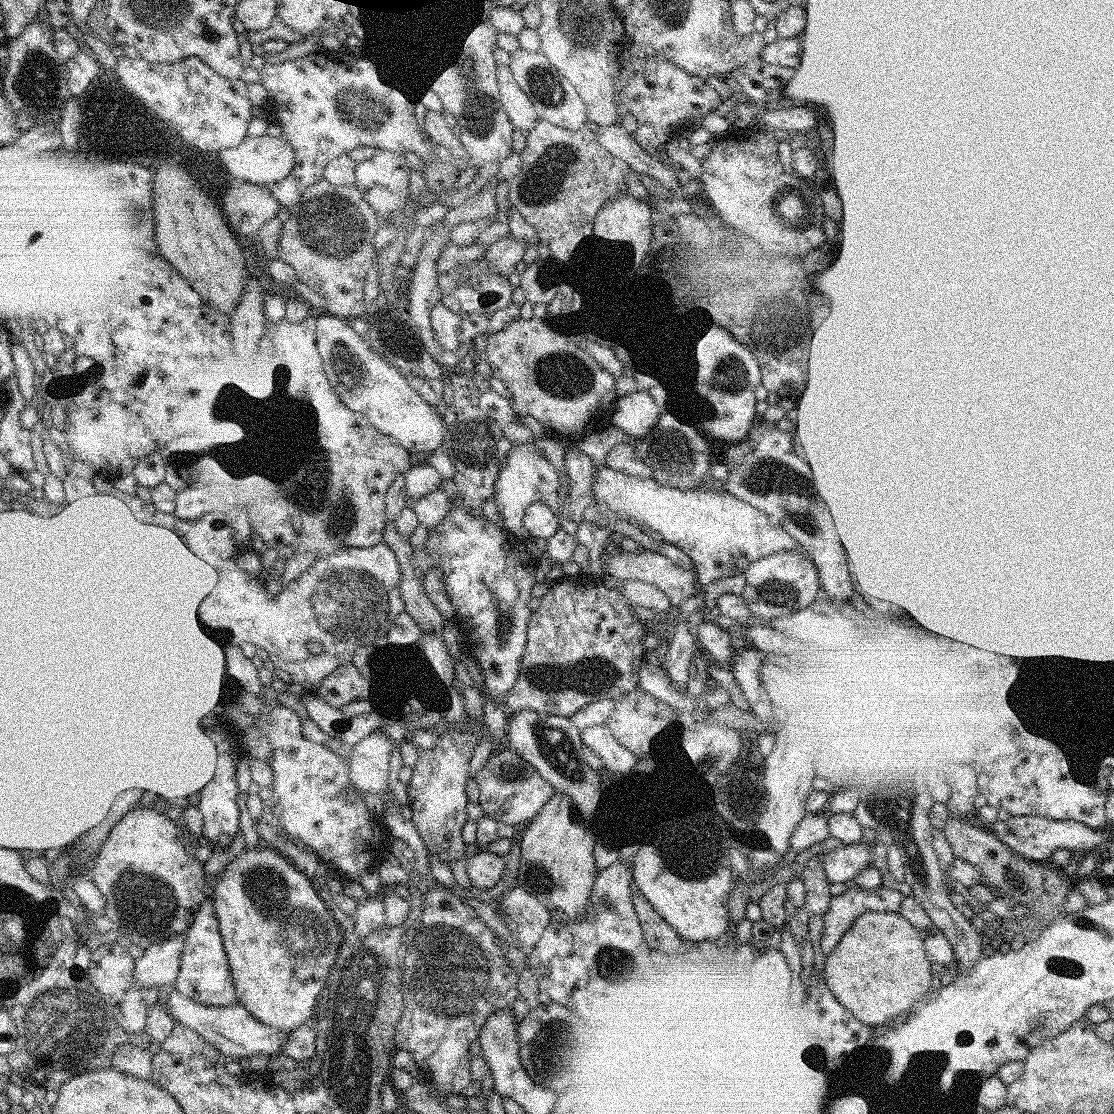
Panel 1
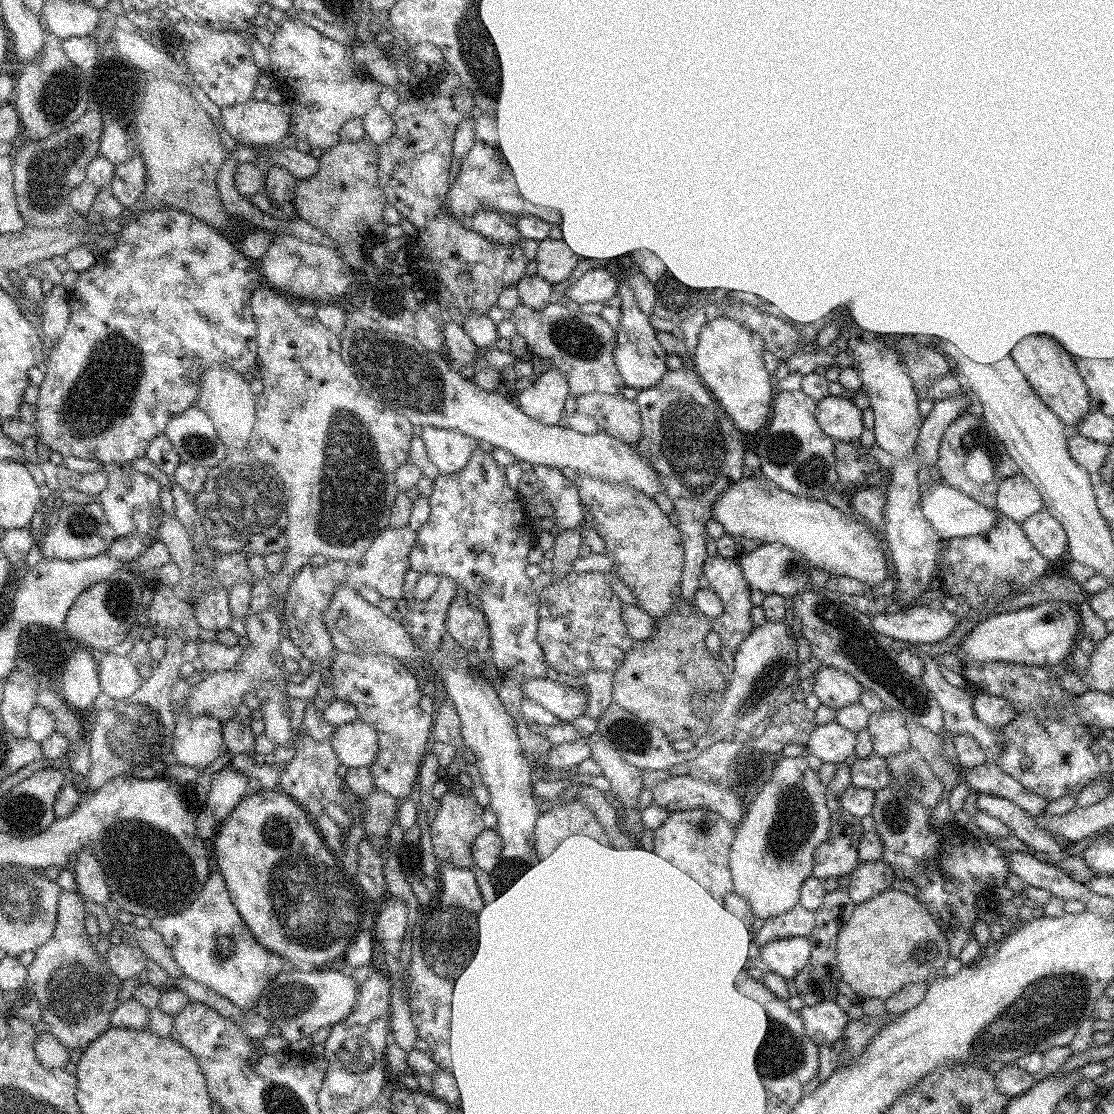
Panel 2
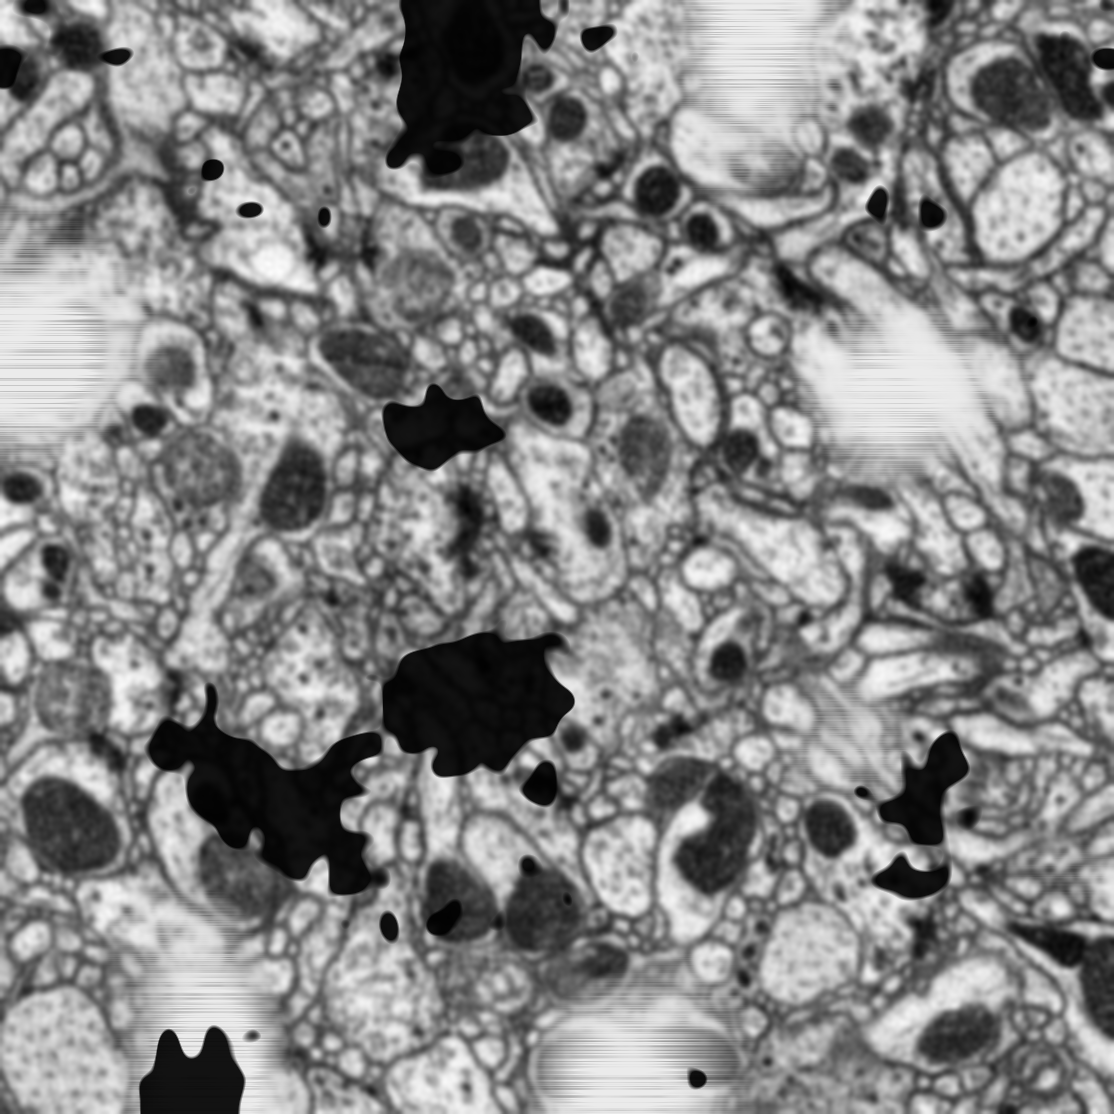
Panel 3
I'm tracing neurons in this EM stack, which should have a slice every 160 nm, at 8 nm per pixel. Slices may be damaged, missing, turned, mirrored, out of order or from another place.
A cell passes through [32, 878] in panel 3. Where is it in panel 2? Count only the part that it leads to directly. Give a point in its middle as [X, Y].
[91, 884]

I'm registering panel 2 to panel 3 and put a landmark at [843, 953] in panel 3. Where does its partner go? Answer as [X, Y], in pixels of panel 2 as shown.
[920, 939]

